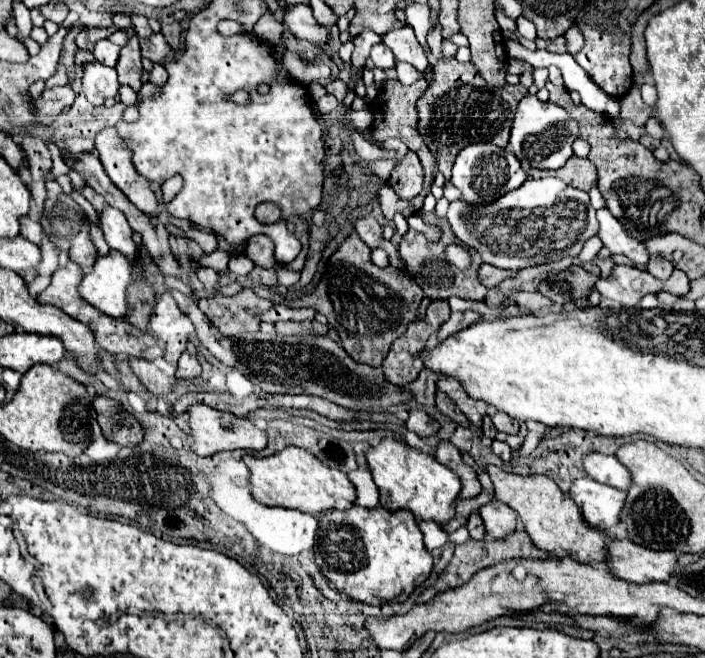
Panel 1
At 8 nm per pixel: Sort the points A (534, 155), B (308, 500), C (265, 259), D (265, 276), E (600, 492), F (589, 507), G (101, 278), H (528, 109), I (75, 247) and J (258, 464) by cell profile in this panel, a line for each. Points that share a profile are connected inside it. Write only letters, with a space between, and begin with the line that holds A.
A H
B J
C
D
E F
G
I

